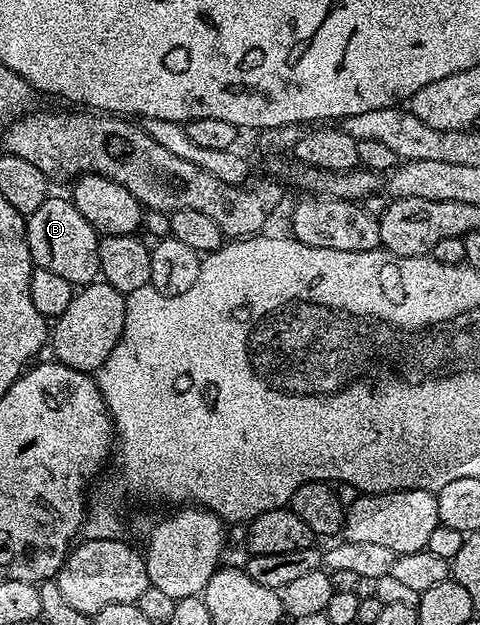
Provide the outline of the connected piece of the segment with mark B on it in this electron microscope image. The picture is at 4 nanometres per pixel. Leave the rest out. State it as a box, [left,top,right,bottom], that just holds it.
[26,195,101,286]

